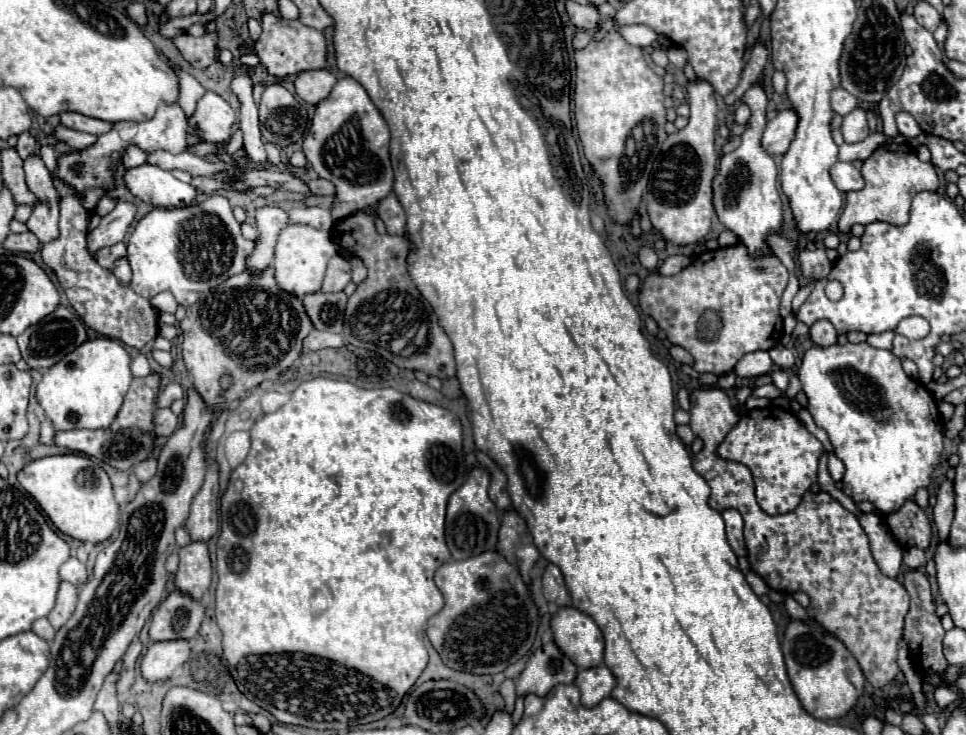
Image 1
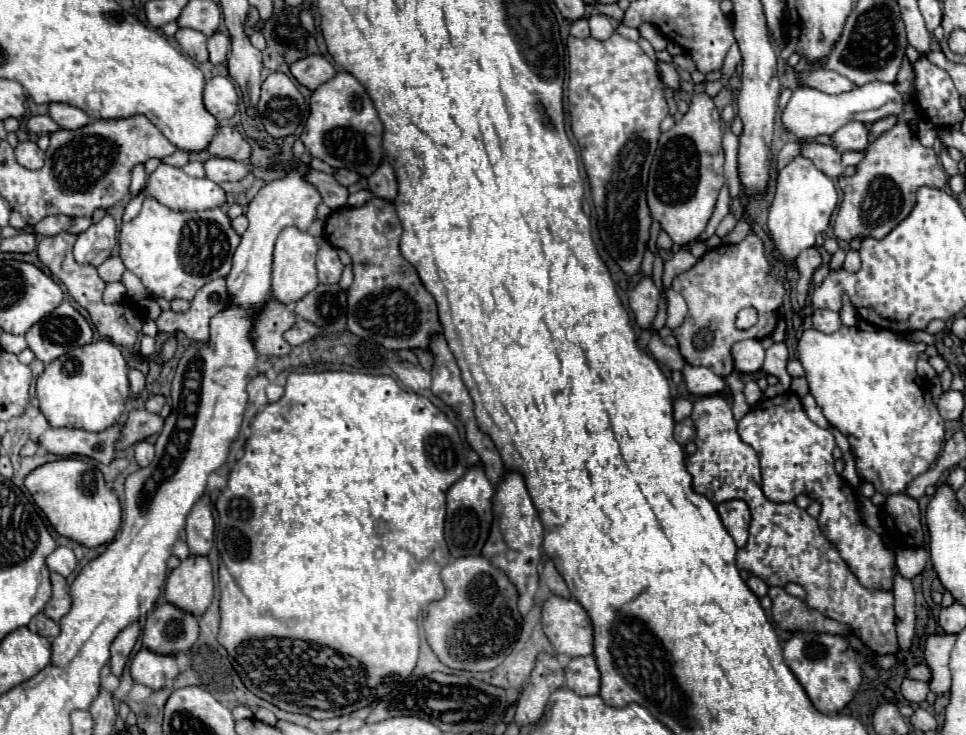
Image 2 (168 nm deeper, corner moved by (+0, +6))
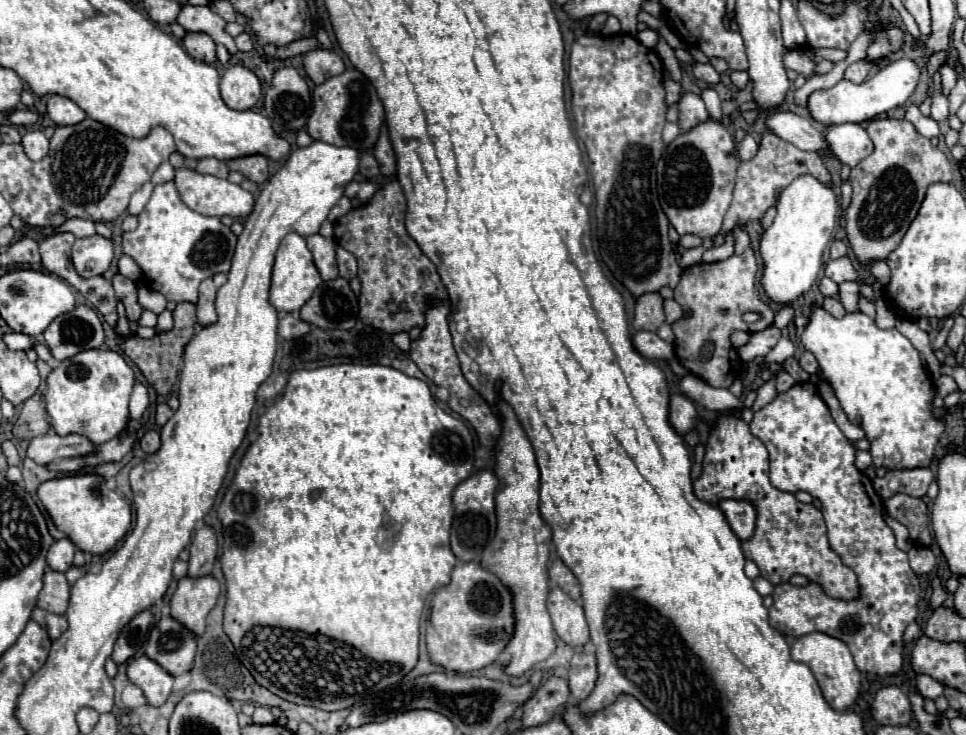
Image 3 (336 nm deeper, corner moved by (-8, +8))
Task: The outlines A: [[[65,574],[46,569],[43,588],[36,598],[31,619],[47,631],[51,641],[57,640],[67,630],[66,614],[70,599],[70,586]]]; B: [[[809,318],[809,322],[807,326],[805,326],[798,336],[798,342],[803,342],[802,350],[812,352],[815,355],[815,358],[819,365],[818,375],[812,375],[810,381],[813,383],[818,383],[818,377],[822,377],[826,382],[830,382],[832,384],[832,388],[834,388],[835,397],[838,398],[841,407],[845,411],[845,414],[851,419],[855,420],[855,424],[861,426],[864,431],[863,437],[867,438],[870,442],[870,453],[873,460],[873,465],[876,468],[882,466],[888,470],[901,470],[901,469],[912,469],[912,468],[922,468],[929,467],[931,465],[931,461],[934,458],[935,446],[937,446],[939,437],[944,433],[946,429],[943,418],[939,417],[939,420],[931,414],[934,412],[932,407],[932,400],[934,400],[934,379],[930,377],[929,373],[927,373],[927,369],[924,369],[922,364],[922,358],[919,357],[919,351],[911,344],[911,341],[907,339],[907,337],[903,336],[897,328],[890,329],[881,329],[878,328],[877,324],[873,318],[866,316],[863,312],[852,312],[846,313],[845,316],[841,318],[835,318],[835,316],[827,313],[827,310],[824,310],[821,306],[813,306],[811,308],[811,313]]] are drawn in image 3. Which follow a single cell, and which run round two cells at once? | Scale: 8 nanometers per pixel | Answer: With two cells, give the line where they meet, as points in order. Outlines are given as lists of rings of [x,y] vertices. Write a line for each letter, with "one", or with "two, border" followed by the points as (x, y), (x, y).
A: two, border (36, 607), (38, 606), (53, 613), (63, 615)
B: one

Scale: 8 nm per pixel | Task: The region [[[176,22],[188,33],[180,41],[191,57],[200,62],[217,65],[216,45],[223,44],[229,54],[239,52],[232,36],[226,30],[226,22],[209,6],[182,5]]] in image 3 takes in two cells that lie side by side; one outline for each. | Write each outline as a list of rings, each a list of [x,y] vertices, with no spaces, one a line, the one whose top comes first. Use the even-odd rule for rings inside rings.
[[[189,3],[182,5],[176,22],[188,33],[203,32],[208,34],[216,45],[223,44],[231,55],[239,52],[233,37],[225,32],[225,20],[218,14],[215,14],[209,6],[195,7],[190,6]]]
[[[189,32],[180,41],[191,57],[200,62],[217,65],[216,44],[211,36],[203,32]]]

